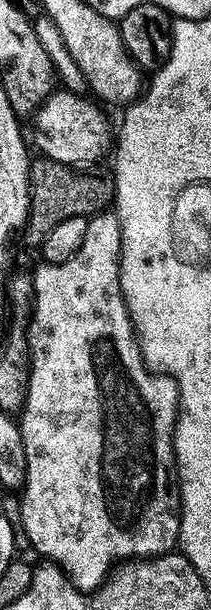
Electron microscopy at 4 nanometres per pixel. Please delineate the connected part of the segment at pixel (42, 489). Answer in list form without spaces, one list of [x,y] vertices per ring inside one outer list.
[[[109,209],[107,211],[100,212],[98,215],[91,216],[91,218],[88,219],[86,237],[82,241],[82,245],[78,249],[78,253],[74,253],[74,257],[70,257],[70,261],[66,261],[65,263],[44,263],[43,265],[40,265],[40,268],[38,268],[36,271],[36,283],[34,279],[34,306],[32,309],[32,321],[28,324],[28,353],[30,356],[30,370],[28,373],[28,399],[26,402],[24,402],[22,414],[18,419],[20,432],[22,433],[22,445],[26,445],[26,465],[28,466],[26,481],[24,482],[22,491],[22,494],[24,494],[24,500],[22,500],[20,503],[20,523],[22,526],[24,526],[24,531],[26,534],[28,534],[28,539],[30,542],[32,542],[33,549],[36,550],[38,554],[44,555],[40,557],[57,564],[60,570],[63,571],[65,575],[67,575],[69,581],[72,582],[77,589],[85,593],[95,592],[97,588],[99,588],[101,584],[105,582],[106,574],[111,572],[114,565],[119,564],[121,561],[132,561],[137,557],[159,557],[165,553],[171,552],[173,548],[177,546],[178,536],[180,533],[180,520],[178,518],[177,512],[174,510],[173,504],[166,497],[166,492],[162,491],[162,473],[158,470],[156,458],[152,452],[152,436],[150,434],[149,428],[145,426],[145,416],[143,419],[143,417],[140,416],[134,408],[132,408],[139,405],[140,399],[142,400],[142,392],[139,386],[132,382],[131,374],[128,368],[124,365],[124,356],[118,349],[118,345],[113,344],[116,339],[133,341],[134,332],[132,329],[132,321],[128,318],[128,307],[124,303],[124,294],[120,291],[120,219],[116,216],[115,210]]]

